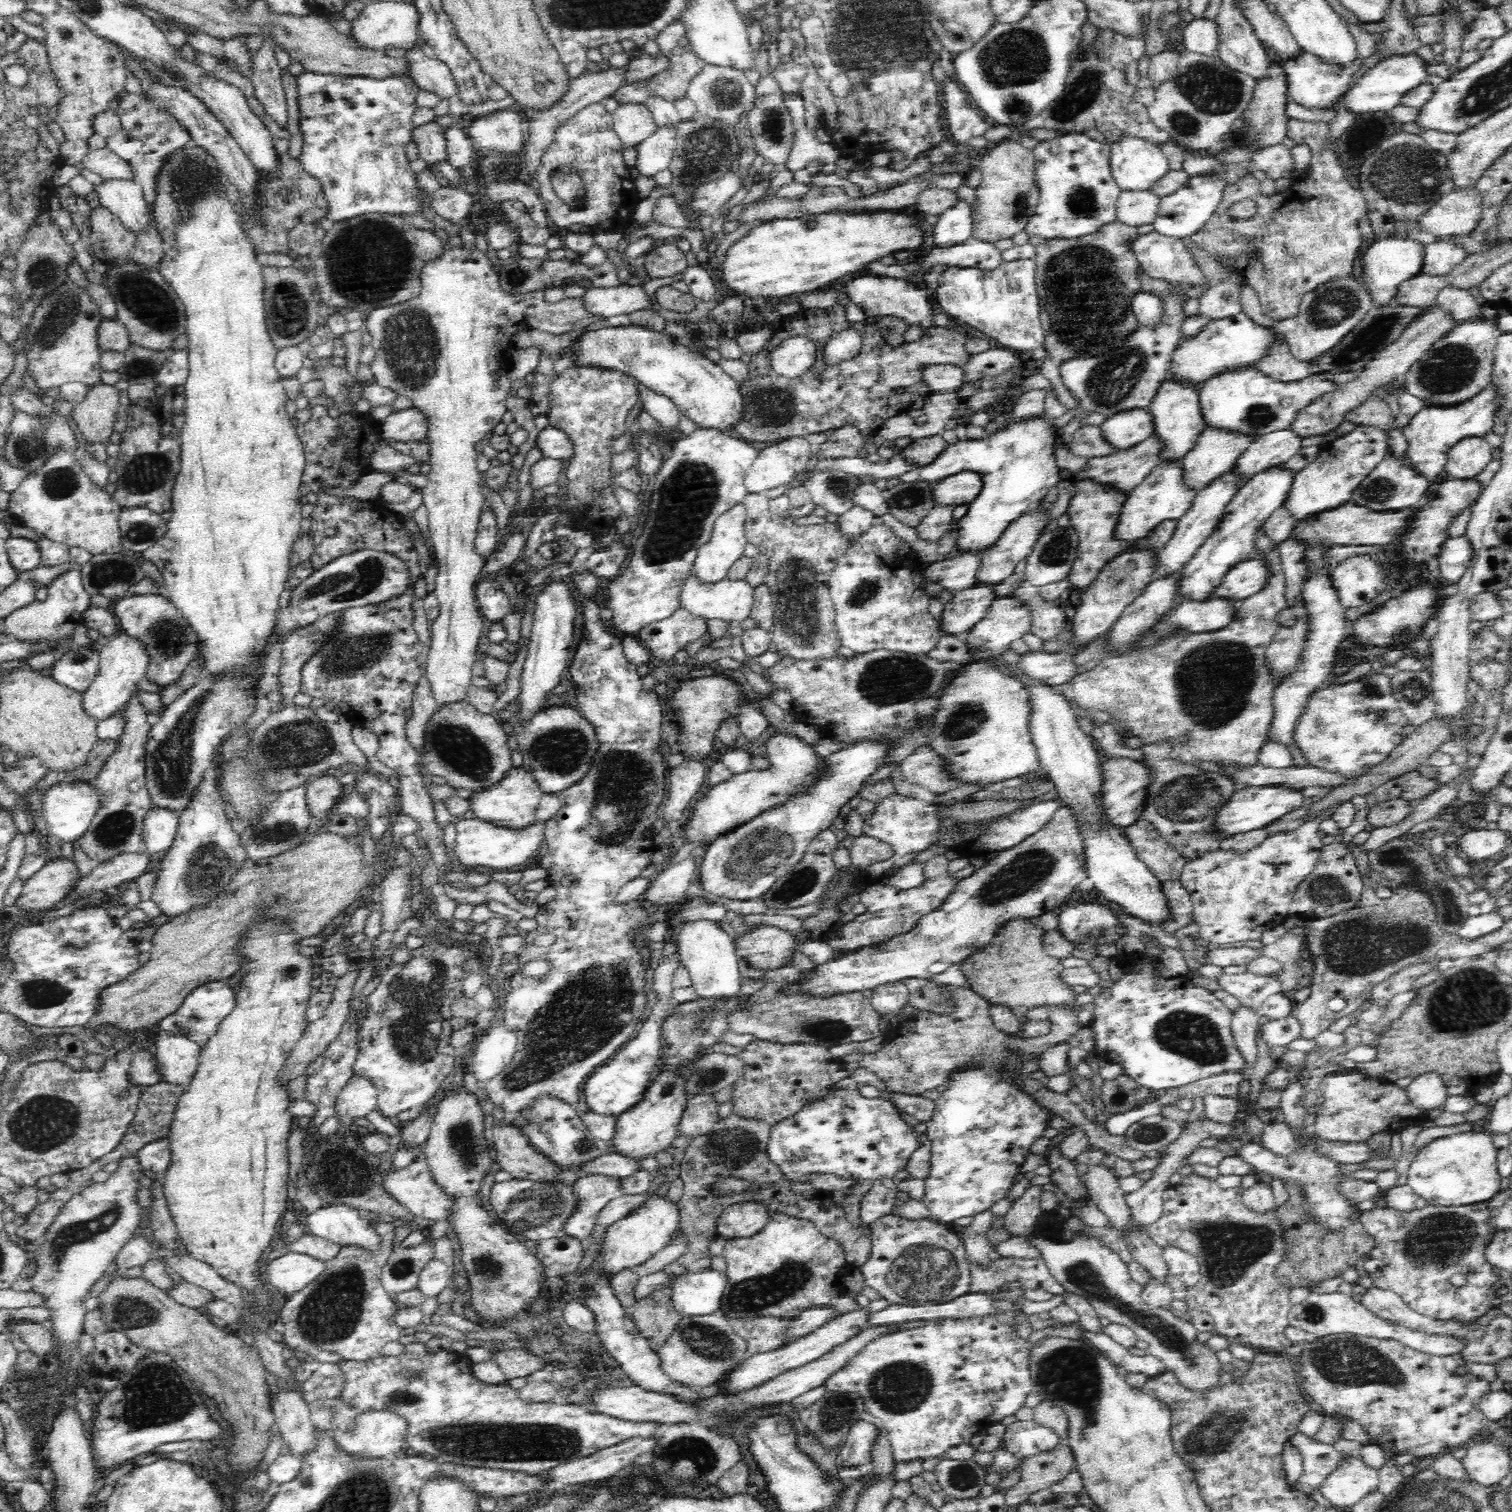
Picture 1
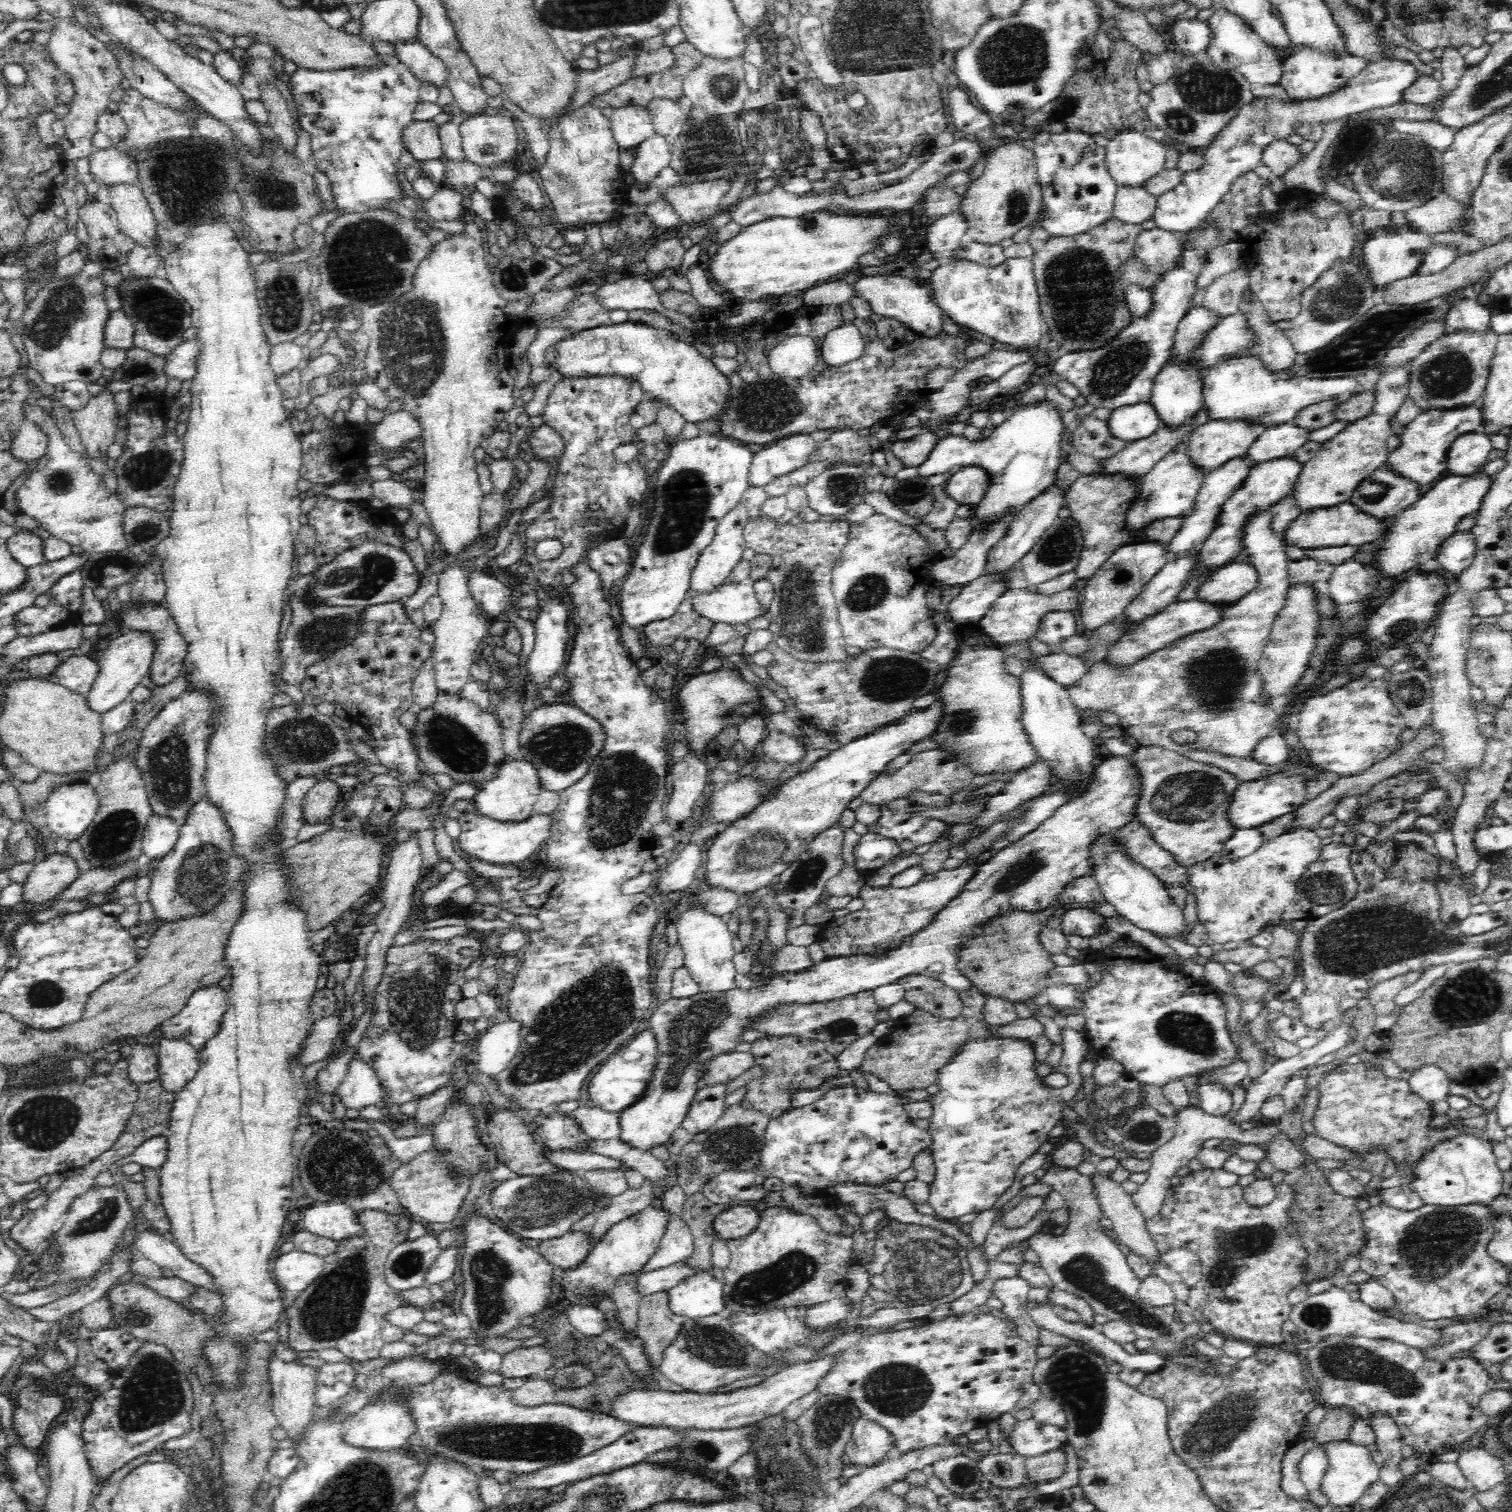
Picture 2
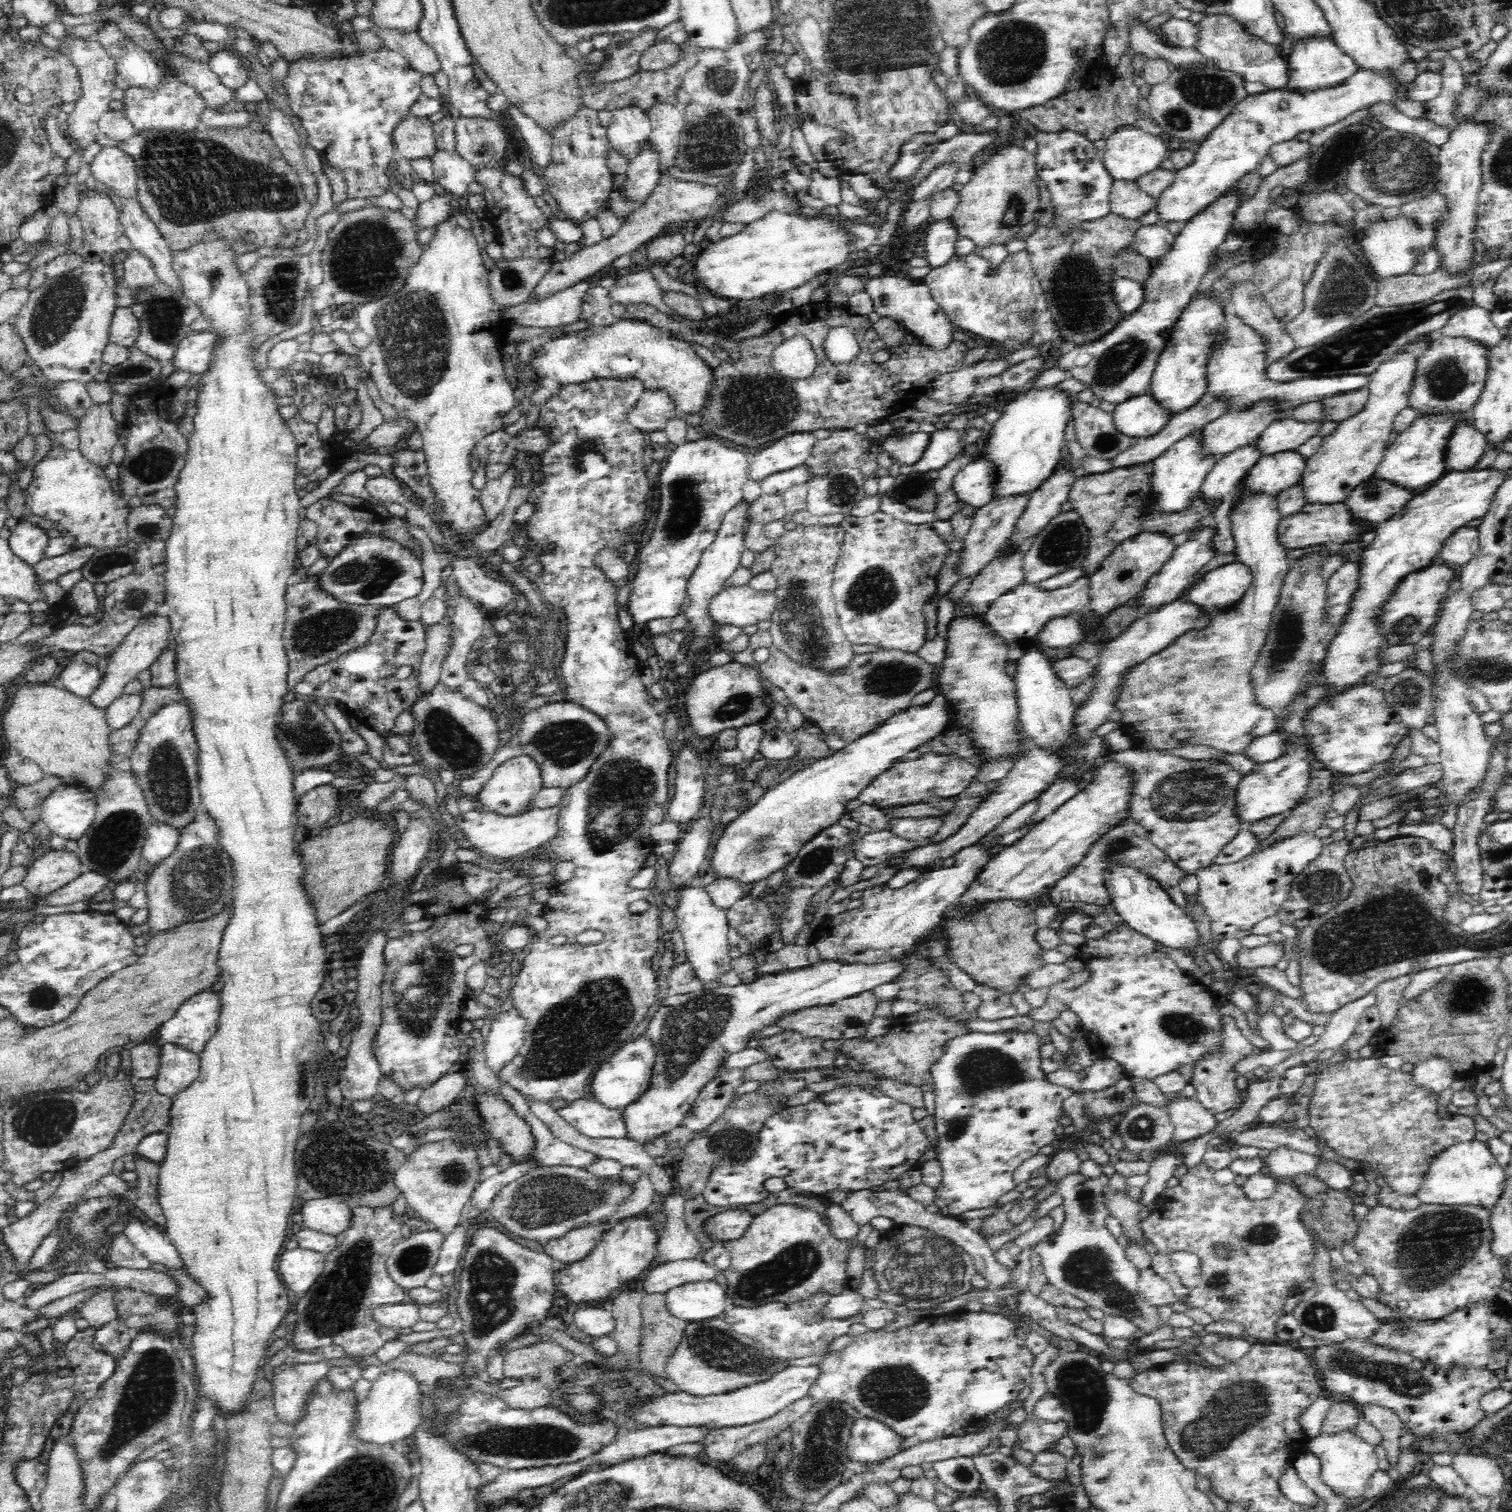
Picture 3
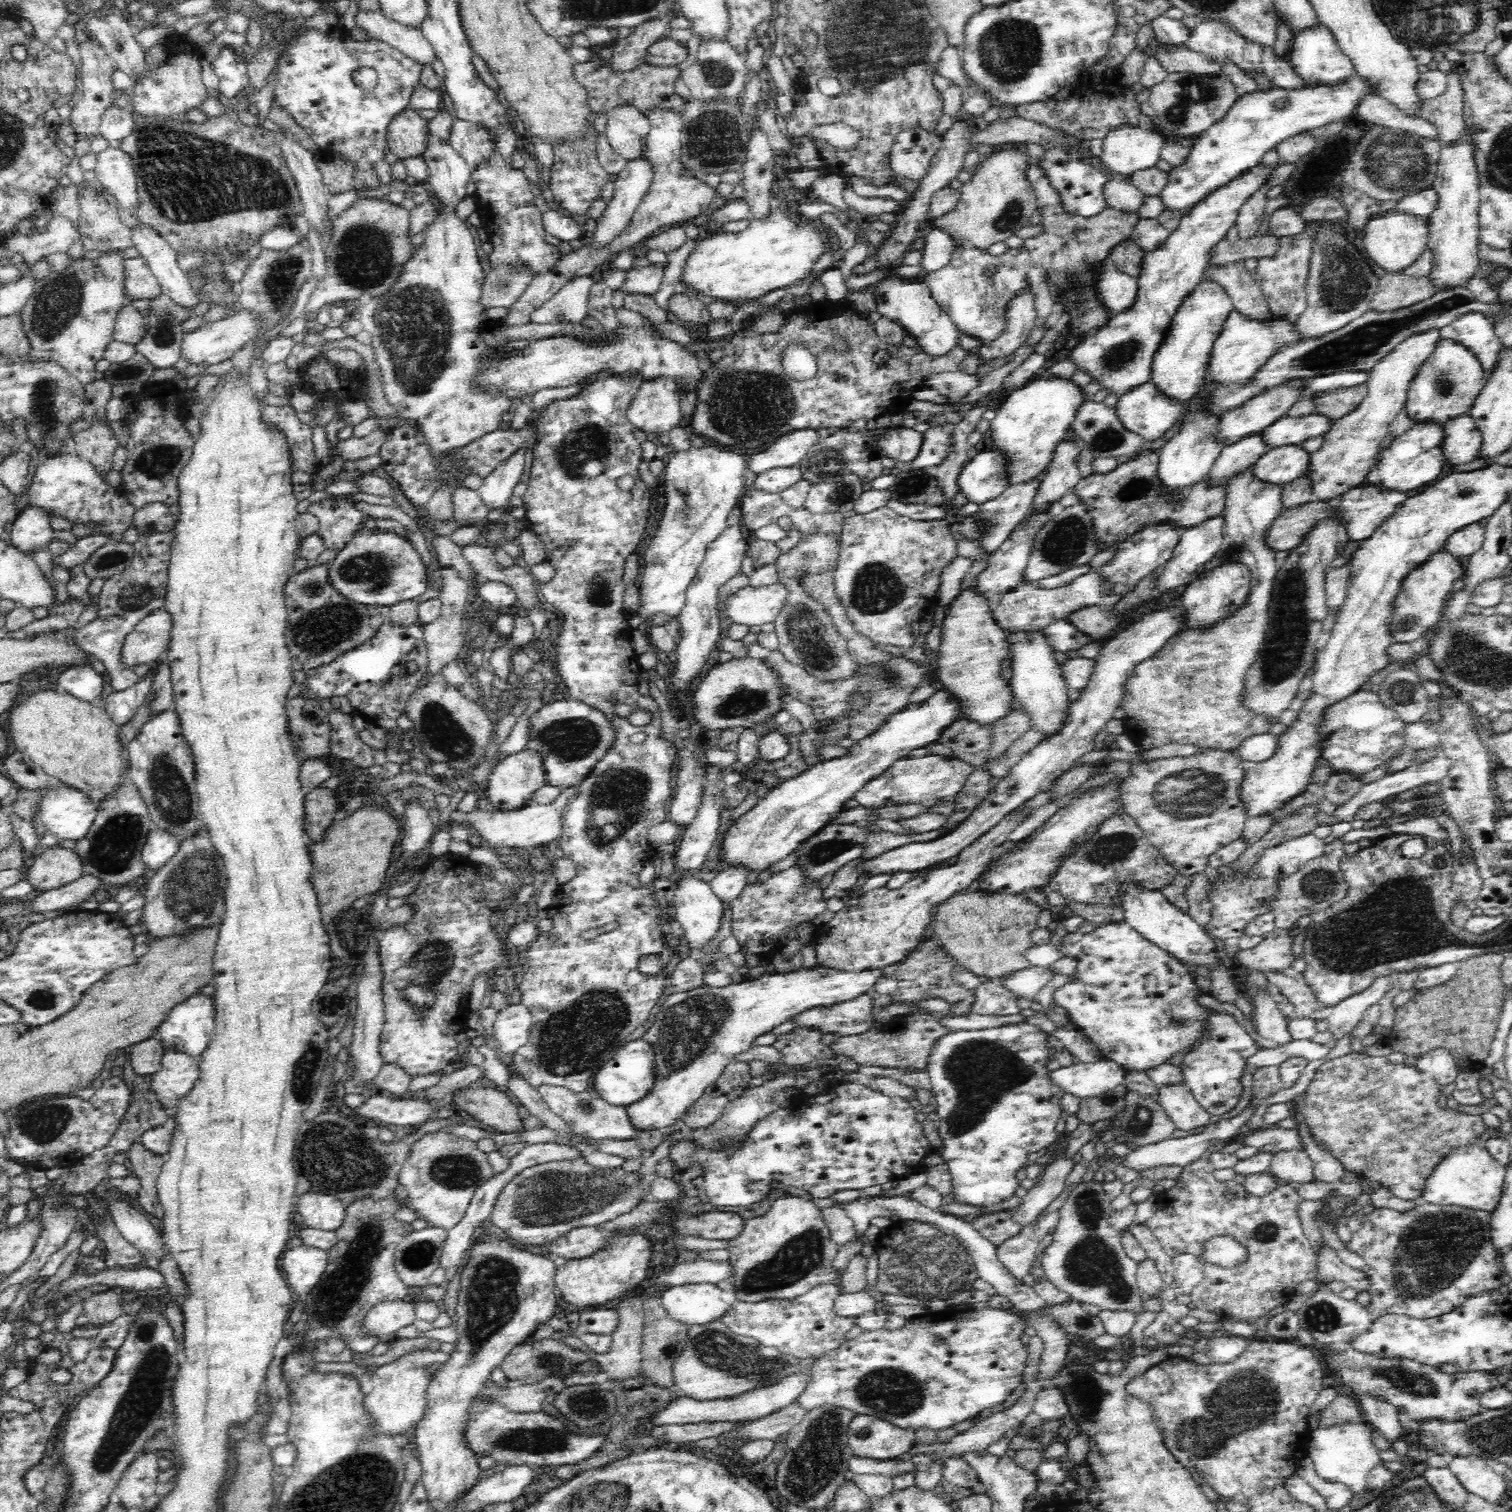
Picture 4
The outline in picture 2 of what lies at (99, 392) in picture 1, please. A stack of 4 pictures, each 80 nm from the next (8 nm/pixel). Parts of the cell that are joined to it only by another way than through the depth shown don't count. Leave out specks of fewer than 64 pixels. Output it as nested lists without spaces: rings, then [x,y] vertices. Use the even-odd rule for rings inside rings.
[[[102,387],[72,415],[86,453],[90,457],[107,460],[107,449],[114,443],[114,435],[120,428],[112,390]]]

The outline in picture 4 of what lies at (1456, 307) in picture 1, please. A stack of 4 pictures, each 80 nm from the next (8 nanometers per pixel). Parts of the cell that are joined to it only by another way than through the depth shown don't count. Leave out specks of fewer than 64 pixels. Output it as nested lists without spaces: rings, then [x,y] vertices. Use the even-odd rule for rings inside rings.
[[[1480,311],[1466,312],[1439,330],[1441,338],[1456,339],[1470,347],[1483,364],[1485,375],[1492,372],[1499,358],[1502,341],[1496,335],[1495,322]]]

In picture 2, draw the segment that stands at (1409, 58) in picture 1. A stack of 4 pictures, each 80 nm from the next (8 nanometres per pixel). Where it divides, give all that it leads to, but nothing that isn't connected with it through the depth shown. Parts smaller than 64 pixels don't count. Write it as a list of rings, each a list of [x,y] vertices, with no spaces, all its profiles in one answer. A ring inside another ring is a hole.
[[[1396,54],[1392,58],[1384,56],[1380,60],[1369,62],[1358,76],[1344,86],[1343,90],[1320,101],[1285,103],[1275,98],[1256,98],[1252,104],[1240,110],[1237,118],[1233,119],[1228,129],[1216,136],[1217,140],[1210,147],[1200,151],[1206,158],[1205,168],[1184,173],[1182,182],[1174,190],[1157,197],[1157,207],[1153,217],[1156,229],[1164,233],[1182,232],[1182,234],[1200,229],[1228,192],[1232,182],[1241,174],[1258,167],[1261,164],[1264,148],[1274,140],[1286,140],[1288,136],[1293,135],[1294,126],[1298,122],[1331,123],[1332,120],[1395,106],[1397,102],[1402,101],[1404,92],[1416,84],[1422,75],[1412,61]]]

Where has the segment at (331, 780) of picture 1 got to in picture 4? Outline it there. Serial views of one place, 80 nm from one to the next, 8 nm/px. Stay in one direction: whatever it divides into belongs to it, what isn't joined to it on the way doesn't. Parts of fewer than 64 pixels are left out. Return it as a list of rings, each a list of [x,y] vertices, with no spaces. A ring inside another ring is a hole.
[[[315,788],[305,792],[303,826],[312,841],[319,841],[324,831],[334,822],[340,802],[334,789]]]

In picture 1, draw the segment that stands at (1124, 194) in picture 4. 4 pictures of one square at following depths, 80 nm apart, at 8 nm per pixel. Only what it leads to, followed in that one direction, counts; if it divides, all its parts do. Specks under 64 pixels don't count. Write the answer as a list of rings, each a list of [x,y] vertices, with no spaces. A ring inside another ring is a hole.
[[[1152,191],[1124,192],[1117,202],[1117,221],[1138,229],[1153,224],[1158,215],[1161,198]]]

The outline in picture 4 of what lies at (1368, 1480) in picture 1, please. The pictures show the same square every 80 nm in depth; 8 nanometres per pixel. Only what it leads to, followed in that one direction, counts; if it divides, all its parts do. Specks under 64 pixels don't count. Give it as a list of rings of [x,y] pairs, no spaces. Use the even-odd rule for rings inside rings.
[[[1364,1421],[1348,1422],[1332,1428],[1319,1427],[1311,1431],[1308,1456],[1314,1461],[1317,1475],[1328,1482],[1345,1486],[1354,1495],[1362,1495],[1367,1485],[1368,1472],[1381,1462],[1380,1450],[1372,1442],[1373,1429]]]

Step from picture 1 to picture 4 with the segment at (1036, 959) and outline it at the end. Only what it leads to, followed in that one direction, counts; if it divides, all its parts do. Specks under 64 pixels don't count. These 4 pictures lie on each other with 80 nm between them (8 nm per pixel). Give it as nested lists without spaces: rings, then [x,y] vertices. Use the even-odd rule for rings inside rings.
[[[975,882],[964,892],[932,910],[932,928],[937,936],[936,940],[955,959],[958,966],[964,967],[982,981],[1002,981],[1014,972],[1032,967],[1024,954],[1028,948],[1035,946],[1030,934],[1038,928],[1036,924],[1042,910],[1026,896],[979,892]]]

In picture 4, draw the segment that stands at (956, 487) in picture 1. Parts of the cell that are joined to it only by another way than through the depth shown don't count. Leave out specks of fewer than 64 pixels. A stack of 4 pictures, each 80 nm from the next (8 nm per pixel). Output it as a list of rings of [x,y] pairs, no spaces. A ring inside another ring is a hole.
[[[986,450],[972,457],[957,478],[957,488],[974,504],[984,504],[1006,489],[1003,453]]]

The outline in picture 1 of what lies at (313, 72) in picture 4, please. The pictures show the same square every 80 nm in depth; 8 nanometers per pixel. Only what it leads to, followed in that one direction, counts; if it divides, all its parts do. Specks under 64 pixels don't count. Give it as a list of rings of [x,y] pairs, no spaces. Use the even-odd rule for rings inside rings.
[[[304,70],[297,76],[300,132],[304,139],[300,163],[306,173],[321,182],[328,201],[326,220],[338,223],[368,214],[391,216],[428,216],[432,212],[431,194],[420,189],[419,178],[410,170],[406,146],[412,140],[412,118],[420,89],[412,78],[401,77],[376,81],[370,78],[347,78]]]

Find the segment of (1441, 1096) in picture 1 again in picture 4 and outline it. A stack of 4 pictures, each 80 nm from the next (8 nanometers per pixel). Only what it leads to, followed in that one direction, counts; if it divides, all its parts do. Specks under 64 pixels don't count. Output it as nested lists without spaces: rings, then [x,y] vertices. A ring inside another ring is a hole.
[[[1435,1049],[1415,1061],[1416,1071],[1426,1075],[1441,1088],[1455,1082],[1460,1070],[1446,1049]]]

